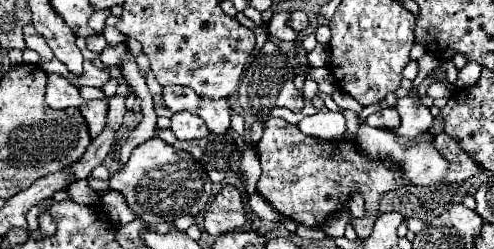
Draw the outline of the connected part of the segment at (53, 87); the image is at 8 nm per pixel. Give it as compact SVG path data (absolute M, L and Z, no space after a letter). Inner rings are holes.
M51 73L47 79L47 95L45 101L51 109L69 109L69 107L79 107L83 105L83 97L79 93L79 89L69 83L69 79L65 79L63 75Z

